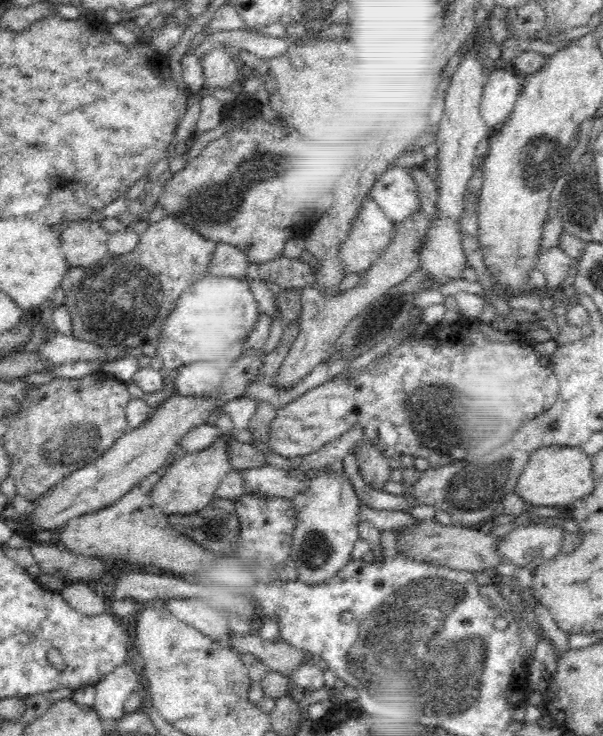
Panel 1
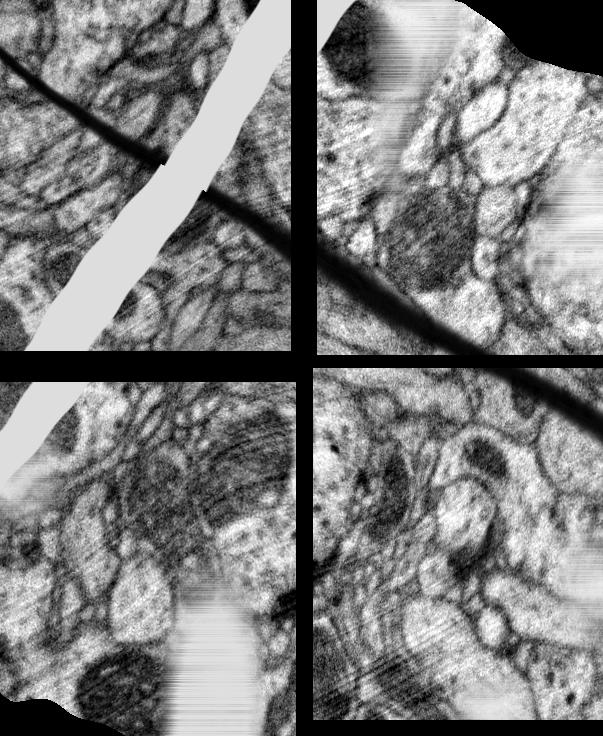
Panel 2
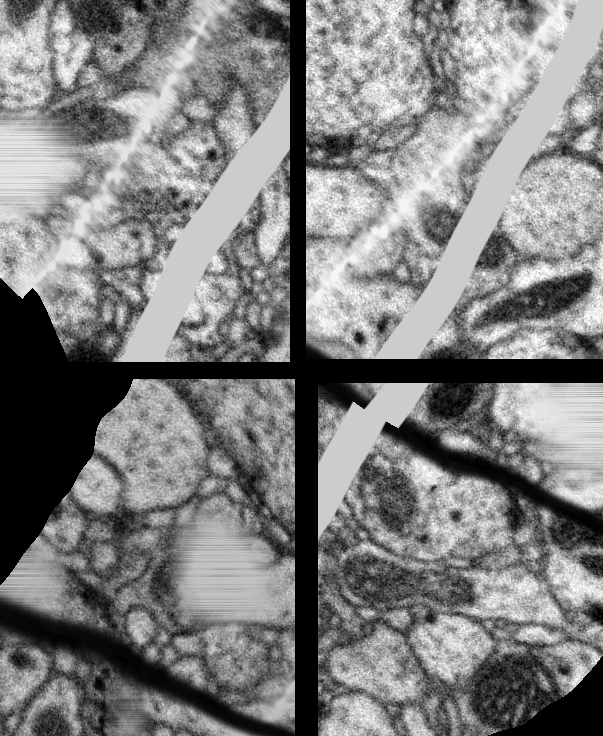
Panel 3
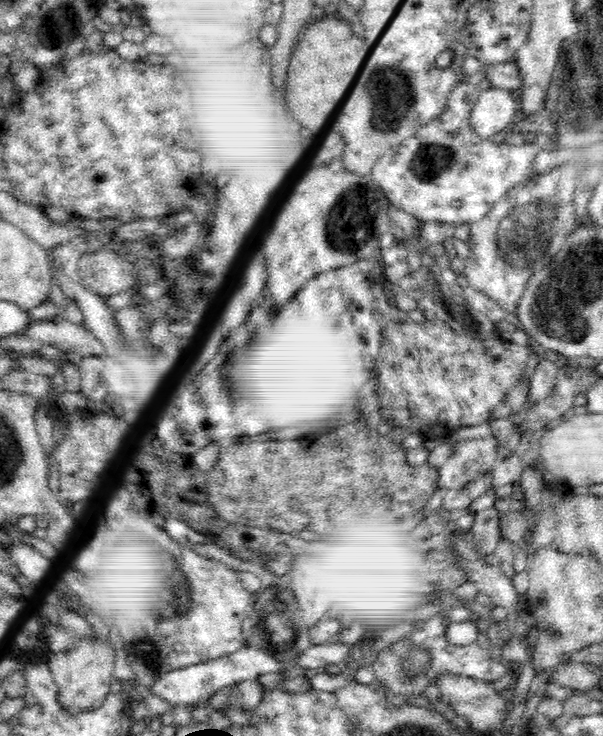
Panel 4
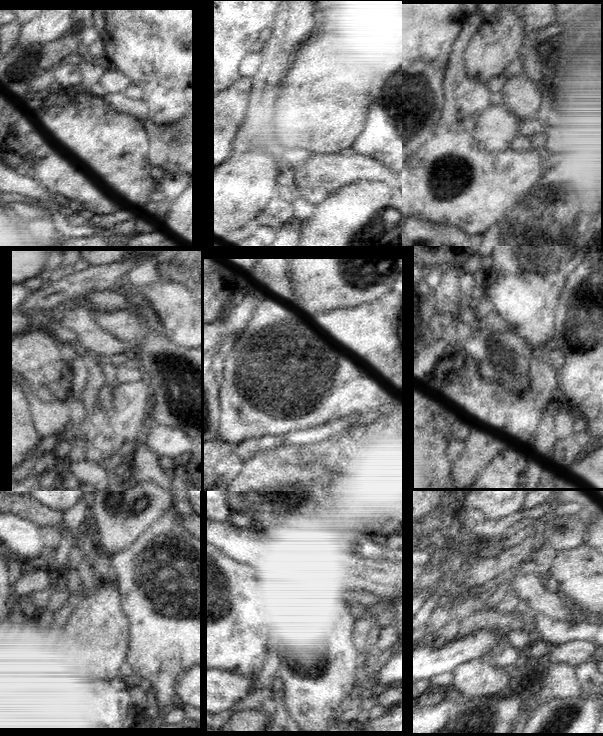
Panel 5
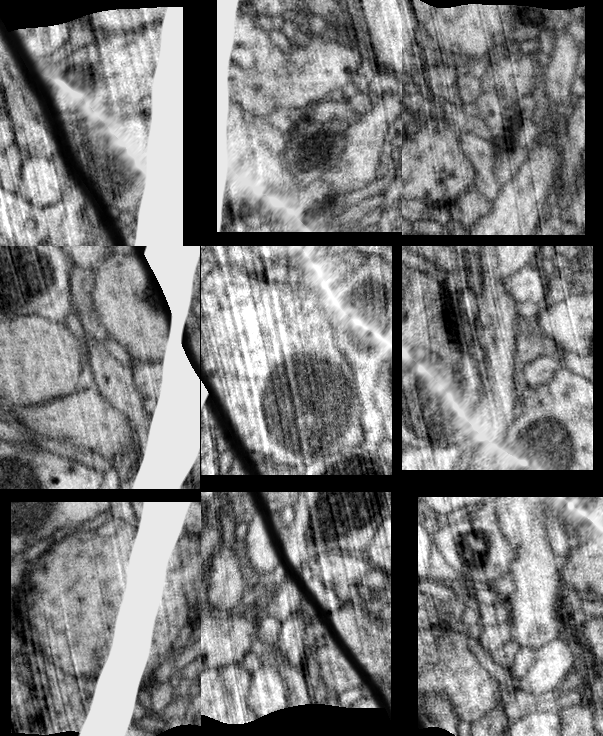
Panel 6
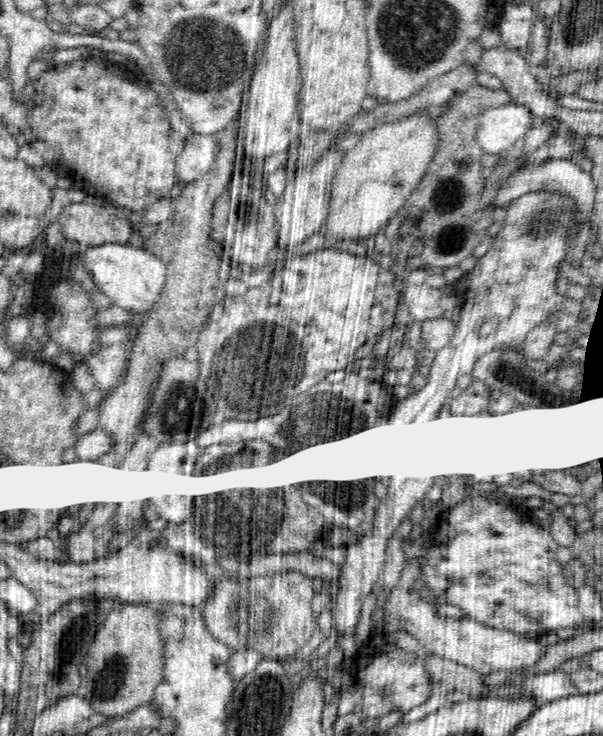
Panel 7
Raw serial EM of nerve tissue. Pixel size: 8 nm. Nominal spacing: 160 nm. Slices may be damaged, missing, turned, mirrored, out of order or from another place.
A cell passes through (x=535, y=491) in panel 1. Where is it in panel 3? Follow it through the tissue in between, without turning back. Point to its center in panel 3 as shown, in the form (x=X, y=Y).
(x=450, y=647)

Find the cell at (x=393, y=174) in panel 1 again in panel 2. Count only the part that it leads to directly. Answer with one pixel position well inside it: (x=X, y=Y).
(x=463, y=520)

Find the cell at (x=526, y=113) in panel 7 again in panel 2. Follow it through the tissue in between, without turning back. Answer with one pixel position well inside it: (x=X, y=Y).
(x=491, y=629)

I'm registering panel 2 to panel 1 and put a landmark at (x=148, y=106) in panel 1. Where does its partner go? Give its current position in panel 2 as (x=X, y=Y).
(x=597, y=308)

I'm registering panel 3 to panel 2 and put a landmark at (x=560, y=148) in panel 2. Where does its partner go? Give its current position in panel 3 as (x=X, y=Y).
(x=201, y=426)

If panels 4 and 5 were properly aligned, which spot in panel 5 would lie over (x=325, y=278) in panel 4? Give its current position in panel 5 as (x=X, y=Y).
(x=340, y=322)

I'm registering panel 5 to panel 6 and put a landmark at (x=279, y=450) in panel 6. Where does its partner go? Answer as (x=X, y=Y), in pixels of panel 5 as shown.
(x=238, y=336)

